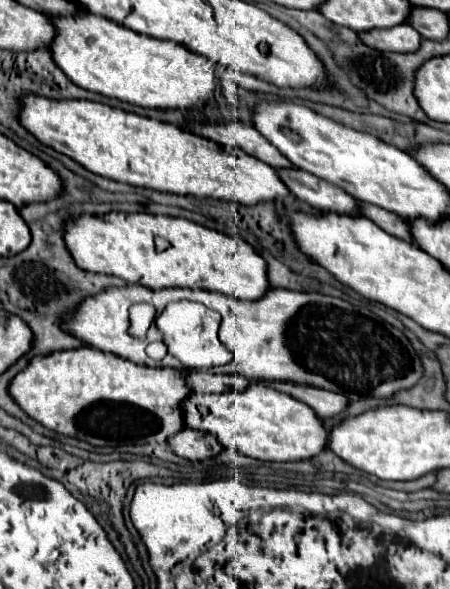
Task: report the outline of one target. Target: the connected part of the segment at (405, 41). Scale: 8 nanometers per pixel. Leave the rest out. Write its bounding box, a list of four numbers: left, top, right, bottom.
[358,24,422,52]

